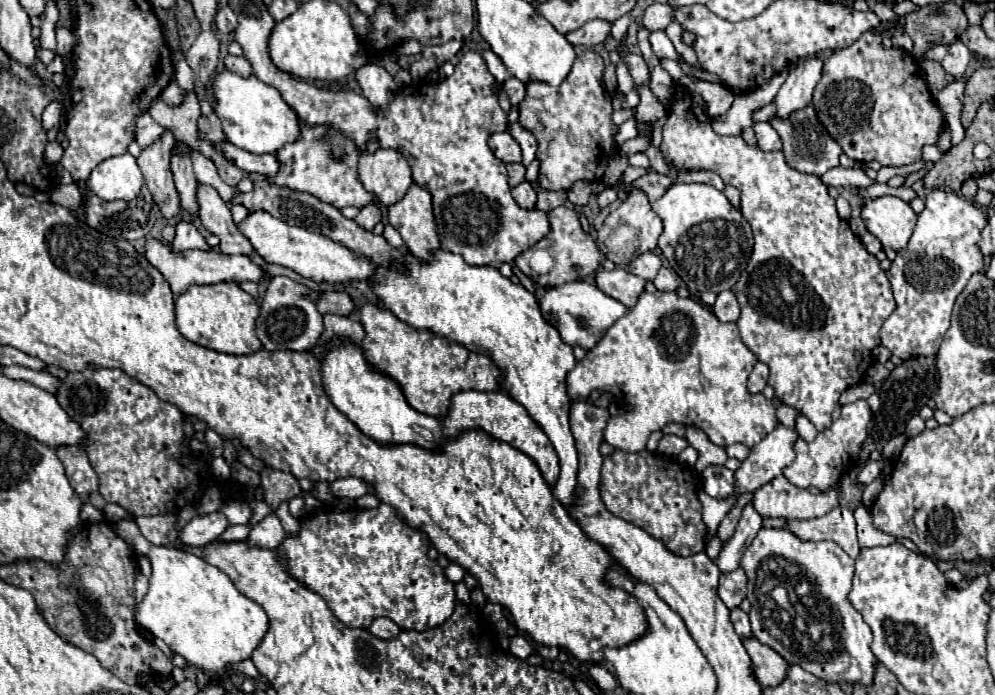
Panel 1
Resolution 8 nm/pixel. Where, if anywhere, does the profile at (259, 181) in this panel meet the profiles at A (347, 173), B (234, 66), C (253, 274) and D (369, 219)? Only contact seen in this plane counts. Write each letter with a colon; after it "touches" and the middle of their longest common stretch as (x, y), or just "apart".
A: touches (303, 191)
B: apart
C: apart
D: touches (361, 227)

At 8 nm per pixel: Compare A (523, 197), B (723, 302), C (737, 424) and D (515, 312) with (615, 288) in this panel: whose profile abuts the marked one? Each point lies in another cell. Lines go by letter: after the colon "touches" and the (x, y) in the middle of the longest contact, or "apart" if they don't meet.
A: apart
B: apart
C: touches (637, 300)
D: apart

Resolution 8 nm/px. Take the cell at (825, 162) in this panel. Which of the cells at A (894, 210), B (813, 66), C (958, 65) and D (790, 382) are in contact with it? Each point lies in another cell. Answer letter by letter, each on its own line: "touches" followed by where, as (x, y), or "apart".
A: apart
B: touches (792, 113)
C: apart
D: touches (796, 169)

